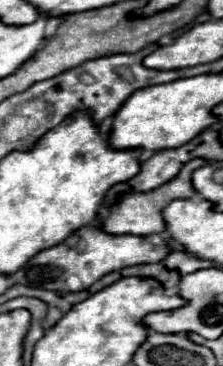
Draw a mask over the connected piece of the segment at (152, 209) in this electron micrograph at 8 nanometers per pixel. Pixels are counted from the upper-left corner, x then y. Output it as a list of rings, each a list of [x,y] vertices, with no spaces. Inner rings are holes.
[[[191,160],[189,164],[185,164],[181,168],[181,172],[173,180],[165,182],[161,188],[155,188],[155,190],[149,190],[149,192],[125,192],[125,194],[121,194],[119,200],[109,206],[109,216],[101,222],[101,230],[107,232],[107,234],[115,234],[115,236],[121,236],[121,234],[147,236],[147,234],[153,234],[153,232],[163,232],[165,222],[161,220],[161,212],[163,212],[165,204],[169,204],[169,200],[191,198],[195,194],[189,180],[191,180],[191,174],[203,164],[205,164],[205,160]]]

